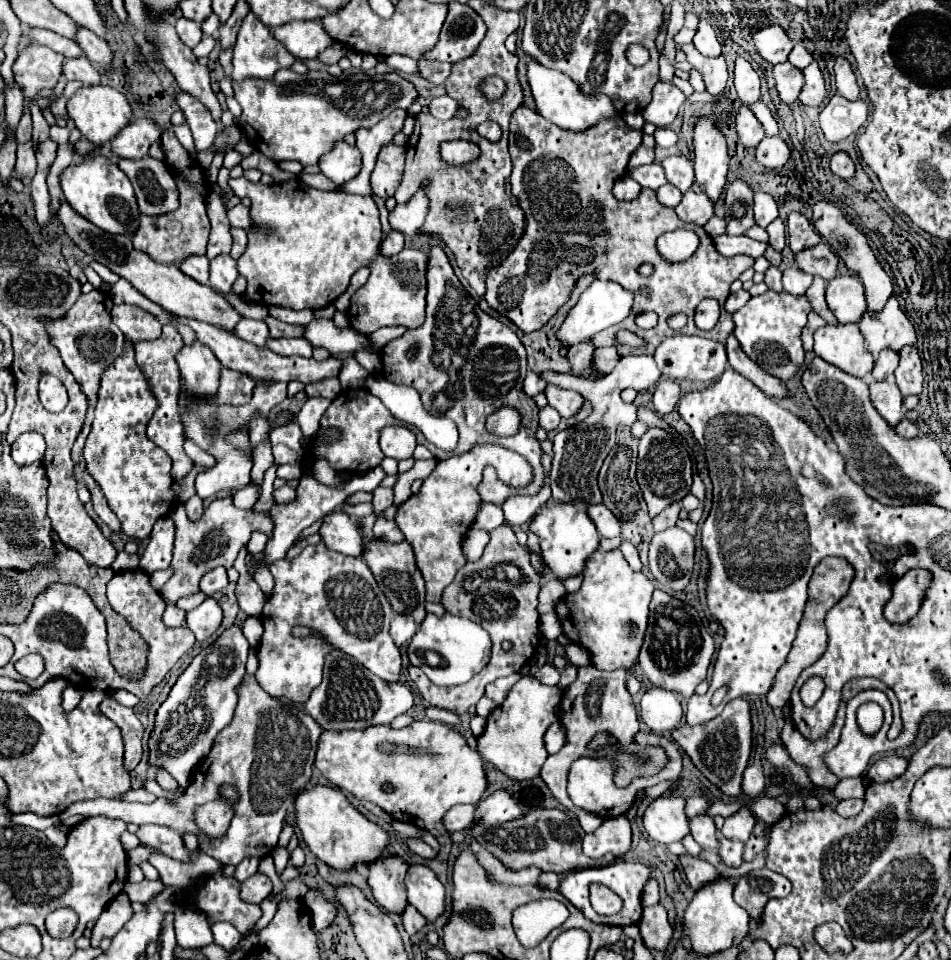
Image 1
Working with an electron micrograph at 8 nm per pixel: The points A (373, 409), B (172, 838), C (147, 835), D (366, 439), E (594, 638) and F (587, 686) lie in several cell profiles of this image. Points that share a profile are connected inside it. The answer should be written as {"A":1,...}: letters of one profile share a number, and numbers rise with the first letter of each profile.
{"A":1,"B":2,"C":2,"D":1,"E":3,"F":4}

